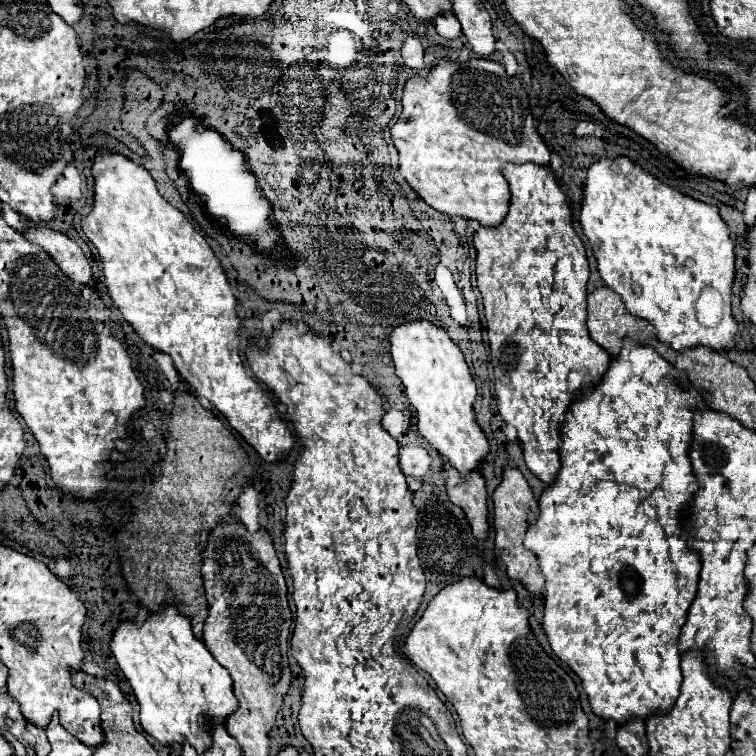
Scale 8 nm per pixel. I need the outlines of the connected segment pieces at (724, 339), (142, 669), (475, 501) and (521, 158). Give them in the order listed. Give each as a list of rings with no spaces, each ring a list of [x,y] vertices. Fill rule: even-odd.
[[[601,158],[599,162],[591,164],[589,172],[587,172],[587,180],[585,180],[585,196],[583,196],[583,208],[581,208],[581,228],[583,228],[583,234],[587,236],[591,248],[593,248],[593,254],[597,258],[597,264],[599,264],[599,274],[605,282],[605,286],[609,286],[611,290],[615,290],[627,310],[633,314],[633,316],[639,316],[639,318],[645,318],[647,322],[651,322],[657,330],[657,338],[665,344],[669,344],[673,350],[685,350],[685,348],[695,348],[695,346],[707,346],[711,350],[717,350],[717,352],[729,352],[733,346],[735,346],[735,334],[737,334],[737,324],[735,324],[735,318],[731,314],[731,286],[733,286],[733,280],[735,280],[735,244],[733,240],[729,238],[729,230],[727,230],[727,224],[721,220],[719,216],[719,210],[715,206],[709,206],[709,204],[703,204],[703,202],[697,202],[673,188],[669,188],[667,184],[659,182],[655,176],[647,174],[643,168],[639,168],[637,164],[633,164],[631,160],[627,158]],[[705,286],[711,286],[715,288],[721,296],[723,296],[723,318],[721,318],[721,324],[719,326],[701,326],[695,318],[695,300],[699,298],[701,290]]]
[[[173,606],[151,614],[139,628],[135,622],[123,622],[113,634],[111,650],[141,706],[143,732],[161,746],[191,744],[203,754],[211,748],[213,728],[225,726],[229,714],[239,708],[231,676],[193,636],[189,618],[181,616]]]
[[[445,464],[447,474],[447,496],[449,500],[463,508],[471,532],[477,540],[485,540],[489,534],[489,508],[487,508],[487,490],[481,474],[471,472],[465,480],[455,468]]]
[[[477,58],[477,60],[469,60],[463,68],[457,62],[447,62],[447,60],[439,60],[439,64],[429,72],[427,78],[411,78],[405,86],[403,92],[403,112],[397,120],[397,124],[391,128],[391,136],[395,142],[395,148],[399,150],[399,172],[401,176],[409,182],[409,186],[435,210],[447,214],[447,216],[461,216],[461,218],[471,218],[477,220],[481,226],[499,226],[503,222],[503,218],[507,216],[507,180],[503,178],[503,168],[505,164],[525,164],[525,162],[533,162],[539,166],[549,166],[551,160],[551,152],[547,148],[547,144],[543,142],[543,138],[539,136],[537,128],[535,128],[535,120],[529,112],[529,98],[521,86],[519,78],[511,78],[505,68],[499,62],[493,60],[485,60],[485,58]]]

